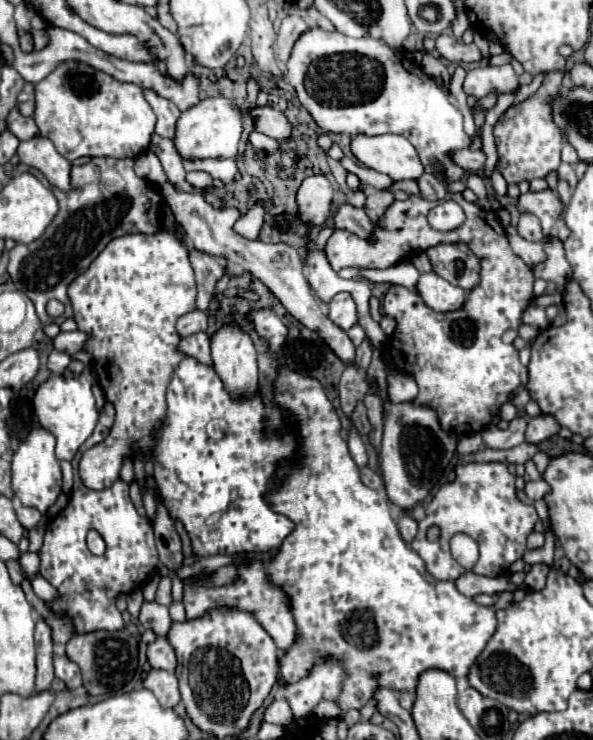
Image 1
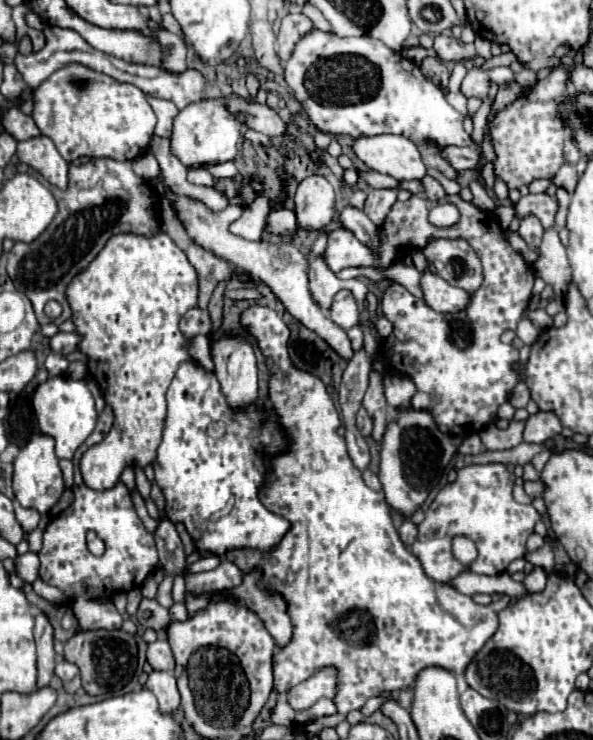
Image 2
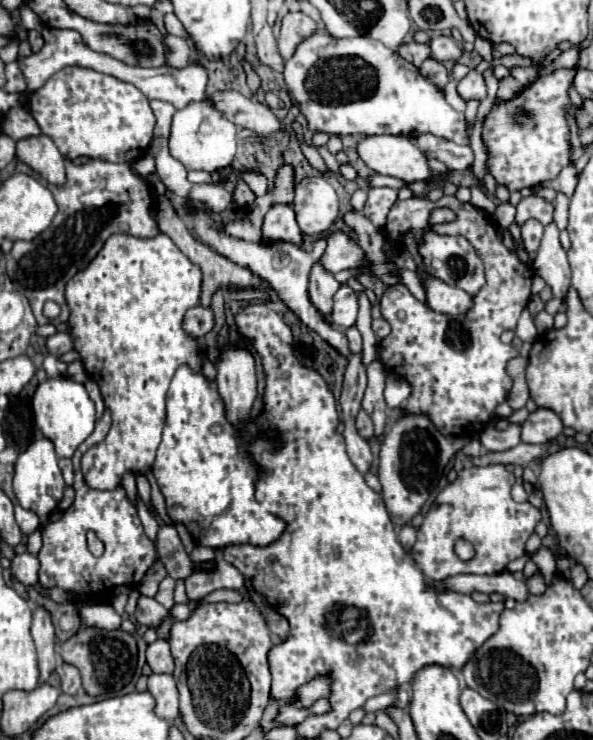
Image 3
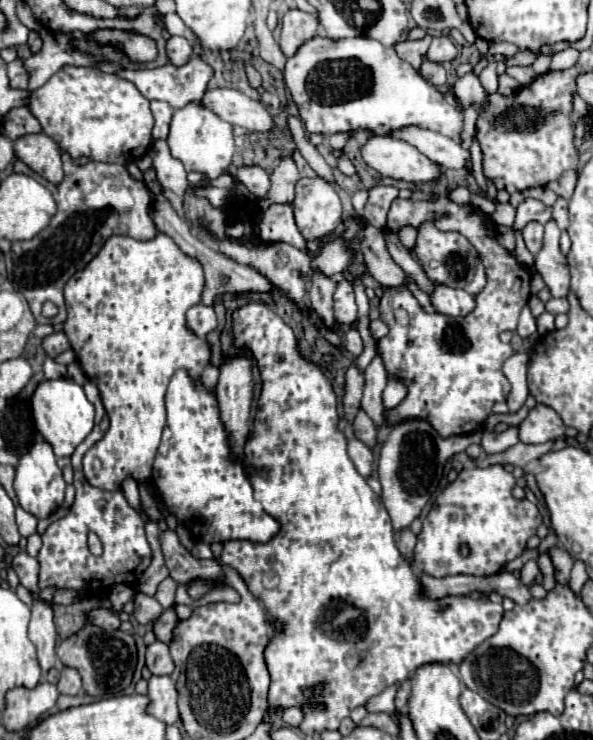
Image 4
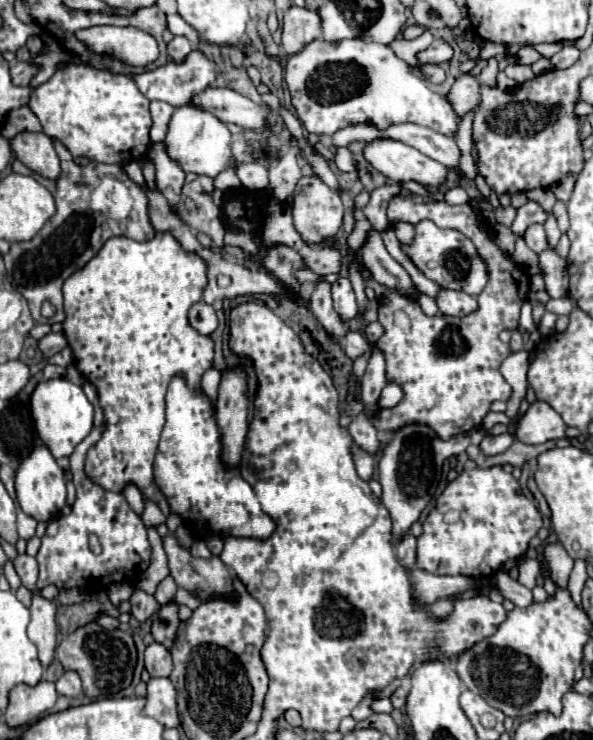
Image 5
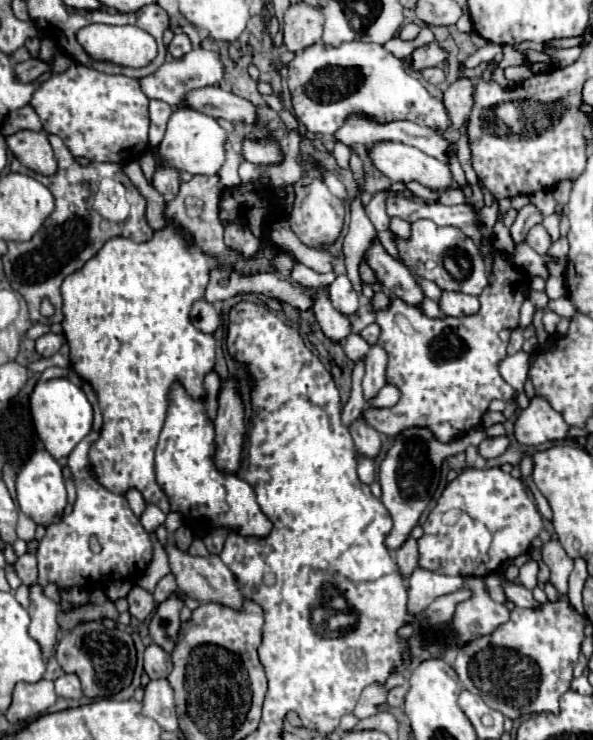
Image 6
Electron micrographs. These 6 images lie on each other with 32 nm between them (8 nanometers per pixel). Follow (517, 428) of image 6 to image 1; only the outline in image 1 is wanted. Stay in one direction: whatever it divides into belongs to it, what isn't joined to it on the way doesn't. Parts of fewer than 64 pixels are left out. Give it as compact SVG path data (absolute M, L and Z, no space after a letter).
M540 414L536 418L528 418L528 426L526 426L526 442L530 444L540 444L542 440L554 436L560 430L558 420L554 420L554 416L550 414Z

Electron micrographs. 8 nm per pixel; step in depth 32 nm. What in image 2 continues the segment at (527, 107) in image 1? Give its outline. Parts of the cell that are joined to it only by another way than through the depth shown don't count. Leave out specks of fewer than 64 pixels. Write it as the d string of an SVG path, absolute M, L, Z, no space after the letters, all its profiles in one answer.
M554 68L546 78L538 80L534 88L524 92L512 104L502 108L488 122L492 148L496 154L494 176L508 184L508 188L520 188L534 180L552 180L564 160L564 138L566 130L562 118L558 118L558 106L564 96L564 84L568 82L568 70Z

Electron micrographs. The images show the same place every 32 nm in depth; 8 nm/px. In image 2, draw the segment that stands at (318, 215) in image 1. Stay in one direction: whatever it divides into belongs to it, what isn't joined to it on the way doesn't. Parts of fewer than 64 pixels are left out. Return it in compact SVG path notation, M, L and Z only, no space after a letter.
M324 176L304 178L296 188L294 204L298 224L308 232L326 230L336 216L336 194Z

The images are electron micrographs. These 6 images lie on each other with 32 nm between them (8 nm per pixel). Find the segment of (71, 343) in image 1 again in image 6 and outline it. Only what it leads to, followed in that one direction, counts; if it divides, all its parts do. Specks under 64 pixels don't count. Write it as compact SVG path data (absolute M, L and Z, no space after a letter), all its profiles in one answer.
M48 332L48 334L44 334L44 336L40 336L40 338L36 340L36 352L38 352L42 358L50 358L50 356L54 356L54 354L60 350L62 342L64 342L62 336Z

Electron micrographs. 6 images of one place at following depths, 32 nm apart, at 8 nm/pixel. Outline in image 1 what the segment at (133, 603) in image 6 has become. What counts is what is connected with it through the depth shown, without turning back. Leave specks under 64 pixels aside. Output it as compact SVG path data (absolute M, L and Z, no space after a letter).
M144 602L140 608L138 620L144 628L154 630L158 636L166 636L172 626L172 618L168 614L168 608L158 602Z

